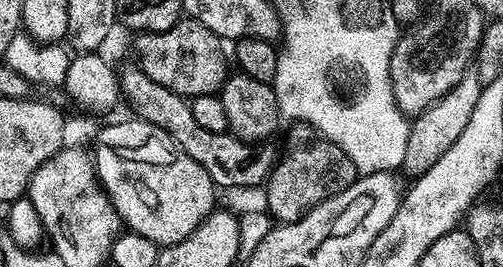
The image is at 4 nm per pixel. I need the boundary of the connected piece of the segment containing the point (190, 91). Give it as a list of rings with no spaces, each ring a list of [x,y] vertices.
[[[182,19],[175,22],[167,31],[138,32],[134,37],[137,37],[133,41],[133,53],[137,56],[136,68],[148,75],[155,83],[159,83],[159,87],[167,87],[167,91],[178,93],[179,96],[186,99],[202,97],[208,93],[216,94],[226,79],[225,57],[227,61],[227,49],[224,49],[226,46],[223,44],[222,38],[207,31],[207,27],[203,27],[203,23],[192,19]]]

